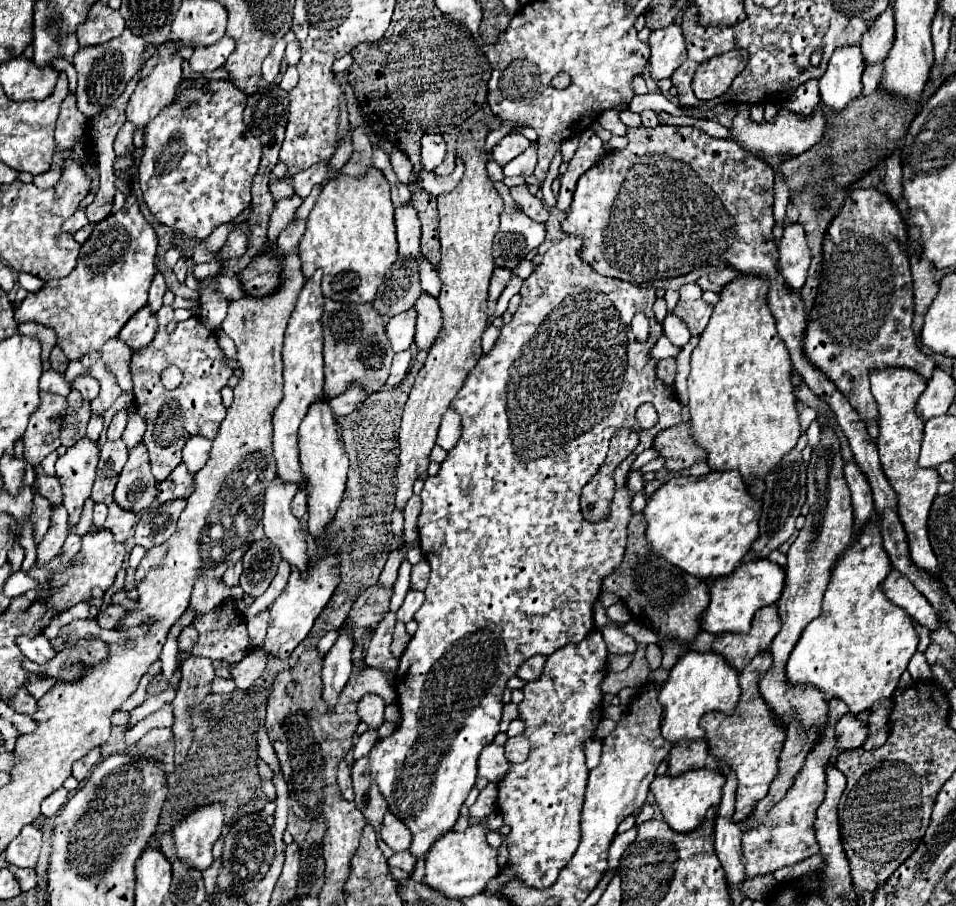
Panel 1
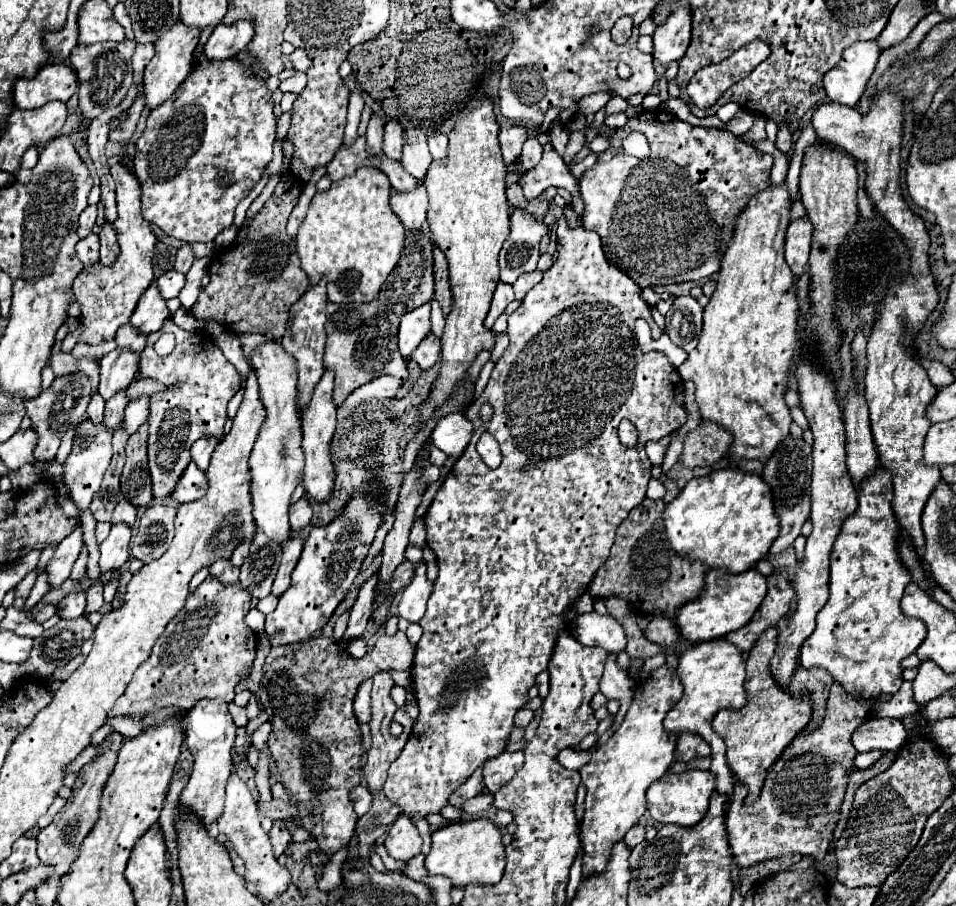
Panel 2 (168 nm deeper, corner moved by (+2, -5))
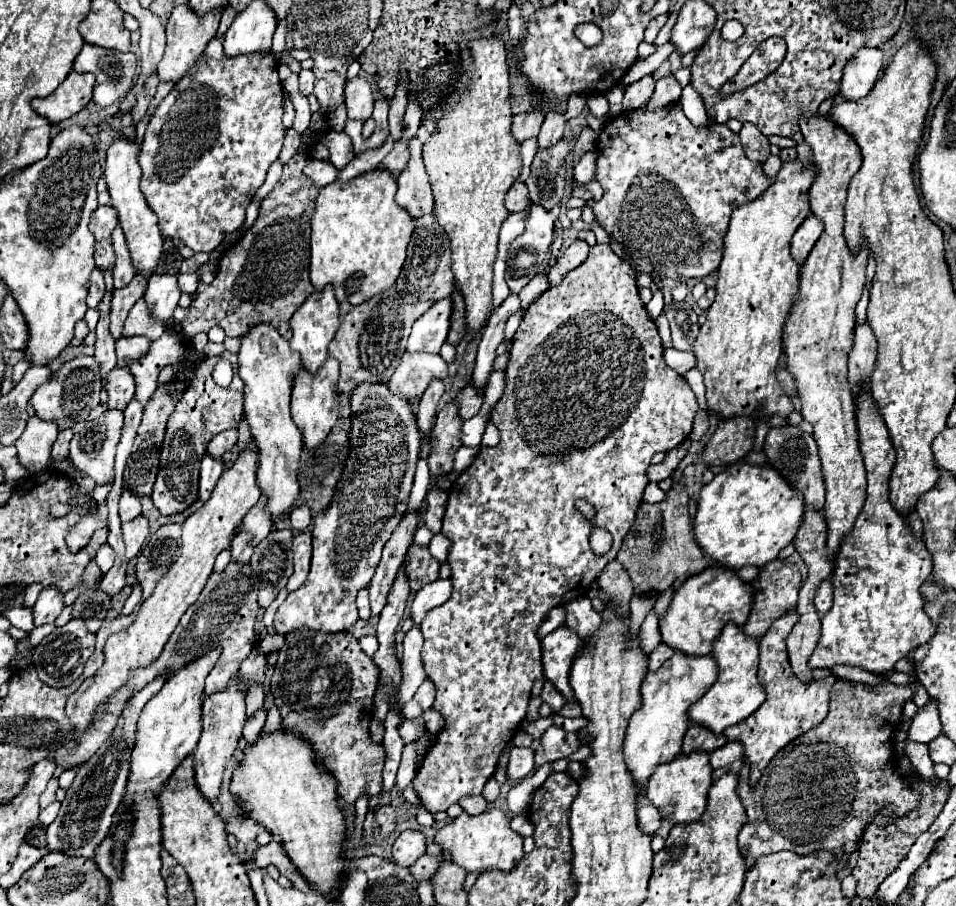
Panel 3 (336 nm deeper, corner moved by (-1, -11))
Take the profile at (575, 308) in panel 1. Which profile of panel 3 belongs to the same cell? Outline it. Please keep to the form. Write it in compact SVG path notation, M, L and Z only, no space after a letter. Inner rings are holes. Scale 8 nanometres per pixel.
M593 245L589 249L587 259L579 267L569 271L559 285L549 287L525 311L525 317L523 317L523 321L521 321L521 325L513 337L513 347L509 351L503 397L497 401L495 409L491 411L491 421L499 429L501 441L493 449L481 447L475 461L453 481L453 487L449 489L449 499L447 499L447 509L445 509L441 533L451 541L449 553L447 553L447 563L451 565L453 593L451 593L449 601L431 609L421 623L421 631L425 637L425 645L423 645L423 653L421 653L423 665L425 665L427 677L437 687L437 697L435 697L433 709L437 713L441 713L441 717L445 719L443 729L435 735L433 745L425 753L425 757L421 759L421 767L415 771L415 777L413 777L415 793L421 799L421 805L429 813L447 811L453 805L453 801L459 801L467 795L479 795L483 791L483 785L487 783L487 779L493 777L501 751L511 741L517 727L523 723L523 719L527 715L527 705L531 699L531 687L537 679L543 677L541 641L537 637L537 629L545 621L547 613L553 607L563 603L561 599L577 599L577 597L587 595L589 589L593 587L593 583L597 581L599 573L605 569L605 565L615 559L615 555L621 547L621 541L629 533L631 525L635 523L635 513L643 501L643 491L649 483L647 467L651 465L653 453L671 451L679 443L683 443L687 439L687 435L691 433L691 425L693 425L693 417L695 417L697 409L699 409L697 399L695 399L691 387L687 385L687 381L679 373L675 373L671 367L667 367L667 363L663 361L663 345L661 345L655 323L649 319L645 305L639 299L637 285L635 285L635 271L631 269L631 265L627 265L627 261L623 261L611 249L611 245ZM583 497L595 507L593 521L583 517L583 513L575 507L575 501L583 499ZM593 527L601 527L613 535L613 547L607 555L599 557L591 551L589 535L591 535Z

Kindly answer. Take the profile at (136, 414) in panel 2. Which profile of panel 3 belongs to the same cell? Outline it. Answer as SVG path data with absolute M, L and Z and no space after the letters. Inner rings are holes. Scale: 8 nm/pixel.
M167 325L161 339L151 343L147 355L129 367L131 375L137 379L135 397L141 405L147 405L147 401L151 399L151 393L155 393L155 389L159 385L157 373L165 365L173 365L173 363L179 365L183 361L183 355L185 355L185 347L183 347L183 341L181 341L177 329L173 325Z

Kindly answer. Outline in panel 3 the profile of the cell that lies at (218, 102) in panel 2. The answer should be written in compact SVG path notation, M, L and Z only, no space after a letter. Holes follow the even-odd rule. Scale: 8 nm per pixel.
M213 39L197 63L155 109L139 153L143 169L141 191L159 217L165 239L179 239L193 251L213 251L227 235L245 221L245 209L253 193L263 185L267 169L279 157L285 127L281 123L283 95L273 53L251 53L225 57L223 39Z

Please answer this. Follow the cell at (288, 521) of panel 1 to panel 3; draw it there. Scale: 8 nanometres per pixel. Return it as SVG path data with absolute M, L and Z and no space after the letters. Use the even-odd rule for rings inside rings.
M255 325L243 339L239 351L239 375L245 383L245 417L251 427L251 435L259 447L257 463L257 485L267 497L265 509L271 517L289 513L299 497L299 457L303 449L303 433L295 425L289 401L293 381L301 371L301 361L295 351L289 349L289 341L283 339L271 325Z

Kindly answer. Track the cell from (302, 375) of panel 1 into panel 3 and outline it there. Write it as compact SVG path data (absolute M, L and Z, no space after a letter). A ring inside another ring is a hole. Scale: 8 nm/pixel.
M327 285L323 291L313 291L311 297L293 313L293 317L291 317L291 329L293 329L291 349L301 355L301 363L303 363L305 371L317 373L321 369L321 365L325 365L325 361L329 357L327 345L333 339L337 327L339 327L339 303L335 299L331 285Z

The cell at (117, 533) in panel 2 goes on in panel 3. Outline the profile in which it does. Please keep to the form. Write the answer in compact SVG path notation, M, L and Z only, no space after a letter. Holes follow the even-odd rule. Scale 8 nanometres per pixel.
M137 517L129 523L123 523L123 539L125 539L125 557L137 557L143 541L149 535L149 523L145 517Z

